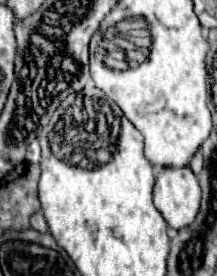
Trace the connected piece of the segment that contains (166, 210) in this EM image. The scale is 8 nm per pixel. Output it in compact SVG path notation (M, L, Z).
M189 165L183 169L159 169L155 181L155 207L173 229L189 225L201 203L201 189L197 175Z

